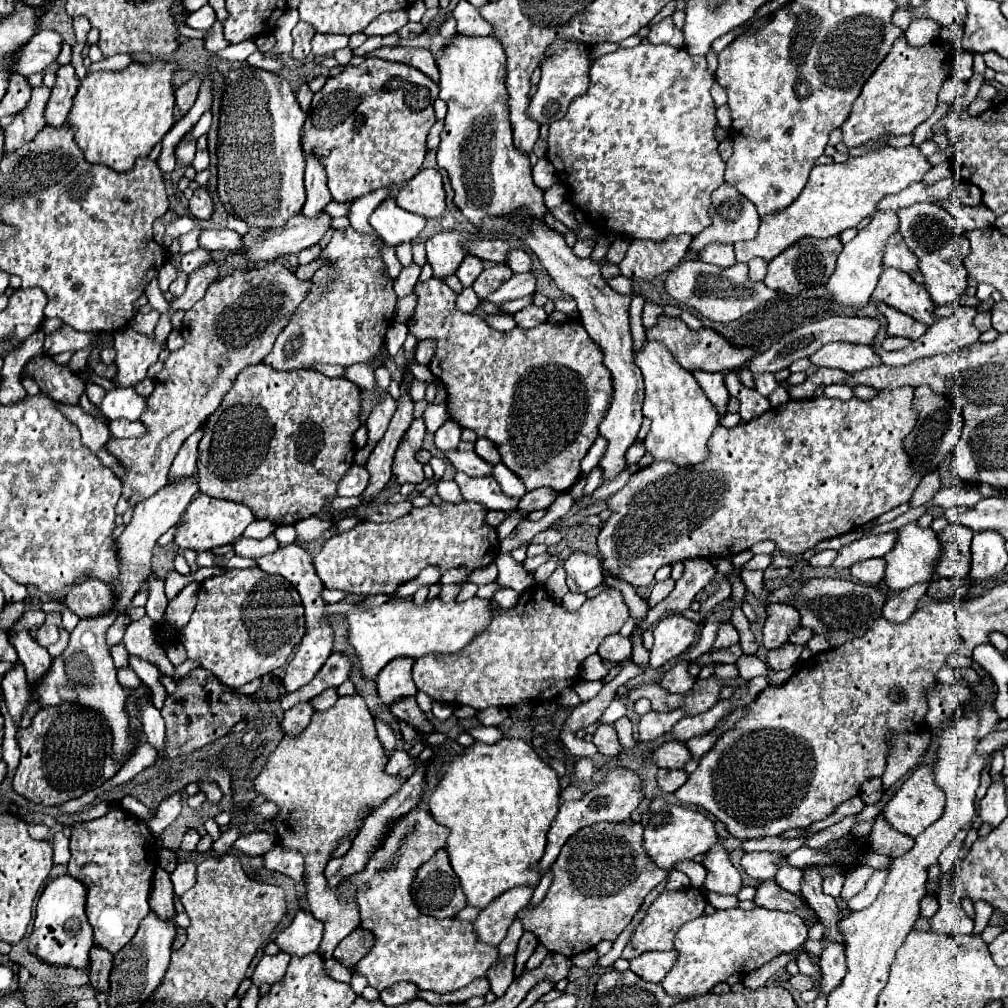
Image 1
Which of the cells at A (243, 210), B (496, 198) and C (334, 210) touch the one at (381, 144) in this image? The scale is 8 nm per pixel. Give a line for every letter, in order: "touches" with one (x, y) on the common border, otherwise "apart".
A: touches (300, 135)
B: touches (438, 90)
C: touches (340, 202)

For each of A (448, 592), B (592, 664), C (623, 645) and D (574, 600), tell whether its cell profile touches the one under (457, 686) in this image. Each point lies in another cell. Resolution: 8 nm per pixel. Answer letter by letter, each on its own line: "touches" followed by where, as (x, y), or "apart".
A: apart
B: touches (583, 662)
C: touches (603, 639)
D: touches (573, 610)

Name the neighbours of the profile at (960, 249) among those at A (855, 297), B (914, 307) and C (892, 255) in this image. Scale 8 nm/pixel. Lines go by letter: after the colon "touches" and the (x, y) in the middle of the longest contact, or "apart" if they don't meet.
A: touches (898, 221)
B: touches (929, 295)
C: touches (909, 249)

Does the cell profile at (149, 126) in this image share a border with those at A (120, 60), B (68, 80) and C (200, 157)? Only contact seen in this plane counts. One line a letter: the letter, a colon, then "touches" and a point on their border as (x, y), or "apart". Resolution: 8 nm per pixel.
A: touches (116, 69)
B: touches (72, 101)
C: apart

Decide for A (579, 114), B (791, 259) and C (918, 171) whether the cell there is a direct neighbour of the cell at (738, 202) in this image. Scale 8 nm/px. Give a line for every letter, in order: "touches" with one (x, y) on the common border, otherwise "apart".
A: touches (708, 210)
B: apart
C: touches (755, 234)

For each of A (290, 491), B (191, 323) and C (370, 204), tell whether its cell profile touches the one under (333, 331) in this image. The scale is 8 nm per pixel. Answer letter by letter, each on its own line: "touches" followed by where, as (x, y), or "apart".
A: touches (282, 369)
B: touches (287, 321)
C: touches (359, 230)

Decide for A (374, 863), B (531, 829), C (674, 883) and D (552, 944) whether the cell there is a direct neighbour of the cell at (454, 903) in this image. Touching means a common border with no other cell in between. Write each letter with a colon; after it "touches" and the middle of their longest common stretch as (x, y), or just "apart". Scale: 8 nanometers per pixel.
A: touches (427, 861)
B: touches (456, 875)
C: apart
D: apart

